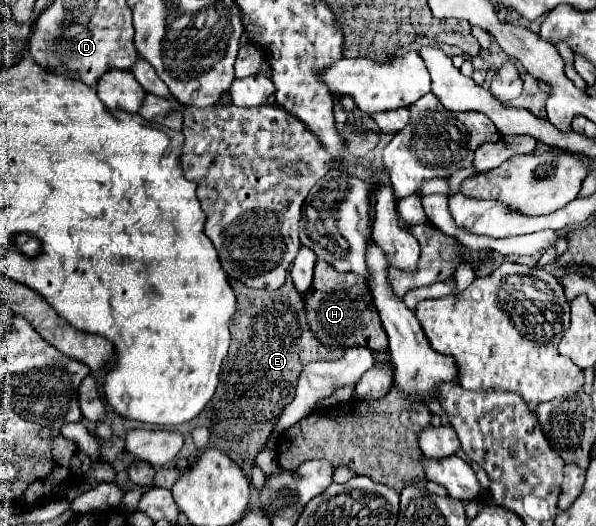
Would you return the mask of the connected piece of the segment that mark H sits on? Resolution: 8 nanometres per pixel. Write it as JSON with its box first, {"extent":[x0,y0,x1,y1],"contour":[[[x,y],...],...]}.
{"extent":[304,260,388,354],"contour":[[[318,260],[312,286],[304,296],[304,306],[312,334],[316,334],[316,338],[320,338],[326,348],[346,350],[350,346],[364,346],[382,354],[388,350],[388,334],[382,328],[380,314],[374,306],[370,286],[364,276],[352,272],[340,274],[326,262]]]}

